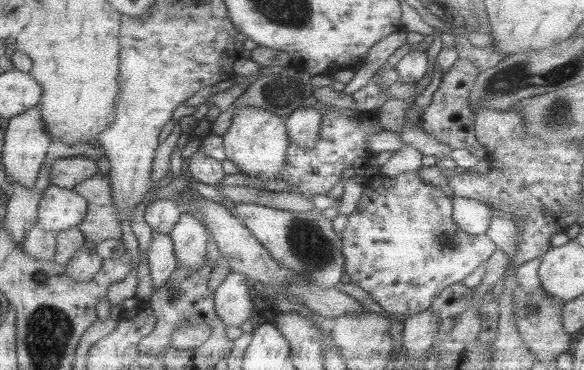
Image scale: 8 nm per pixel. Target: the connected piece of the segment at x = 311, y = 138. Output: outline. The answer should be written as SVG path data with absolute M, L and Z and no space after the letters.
M305 105L290 112L284 120L288 143L302 148L314 146L320 132L321 114L320 110Z

